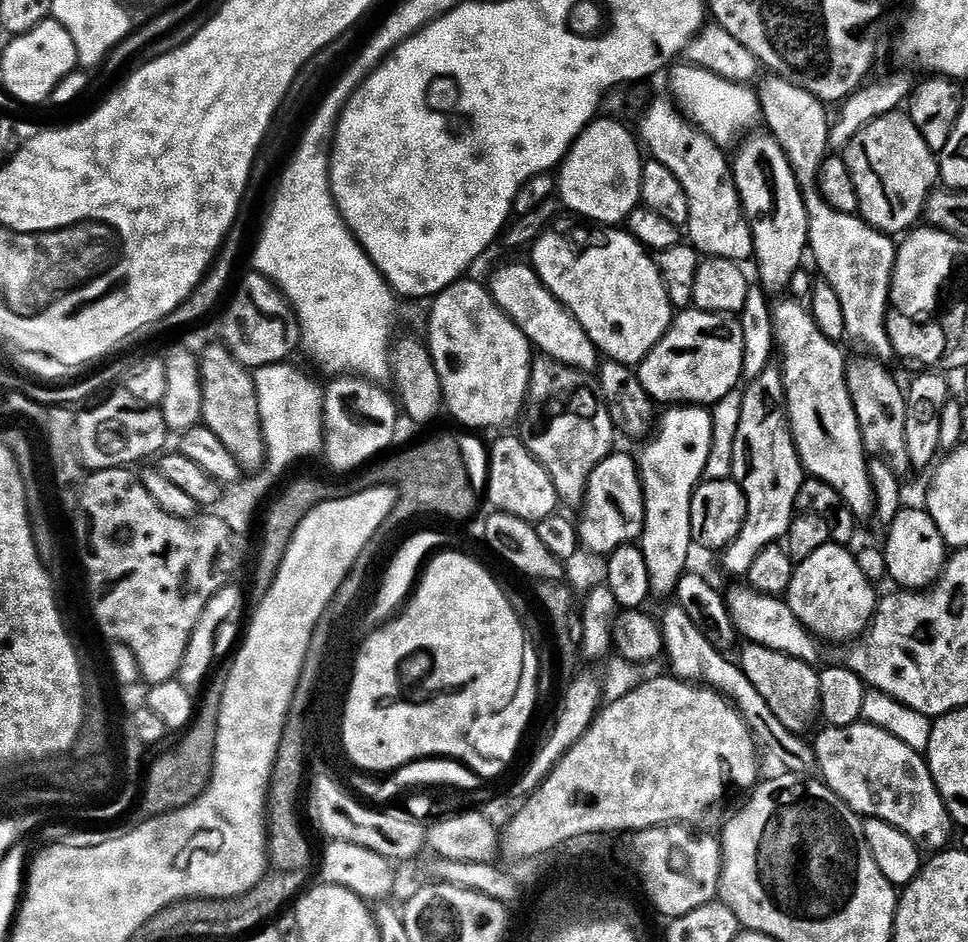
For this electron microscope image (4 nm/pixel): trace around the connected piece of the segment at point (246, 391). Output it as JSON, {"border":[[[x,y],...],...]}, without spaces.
{"border":[[[213,343],[202,352],[200,383],[204,393],[201,408],[203,423],[208,426],[237,424],[242,431],[234,437],[235,443],[256,444],[258,438],[248,429],[249,417],[260,414],[256,401],[256,381],[253,373],[239,364],[223,343]]]}

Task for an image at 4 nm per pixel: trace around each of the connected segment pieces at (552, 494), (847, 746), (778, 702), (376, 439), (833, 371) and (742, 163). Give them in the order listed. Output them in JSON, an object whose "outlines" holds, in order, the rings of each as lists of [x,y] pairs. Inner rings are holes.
{"outlines":[[[[506,436],[496,445],[491,445],[486,500],[493,504],[491,507],[495,511],[522,518],[533,526],[557,515],[558,497],[550,474],[532,457],[525,443],[514,436]]],[[[864,720],[848,727],[829,725],[817,734],[814,754],[821,779],[857,815],[875,817],[913,838],[947,832],[948,812],[927,761],[888,731]]],[[[756,644],[744,646],[738,657],[738,665],[752,682],[758,694],[764,698],[772,712],[776,714],[781,727],[791,734],[799,734],[819,713],[820,675],[819,671],[804,660],[794,659],[781,652]]],[[[338,376],[332,379],[330,384],[325,387],[324,396],[324,423],[326,425],[326,445],[324,453],[329,464],[338,474],[350,474],[365,467],[380,455],[383,455],[389,448],[398,432],[398,418],[400,410],[395,402],[378,386],[369,379],[360,376]],[[361,394],[366,394],[367,398],[373,401],[372,418],[374,422],[362,418],[358,412],[350,412],[354,404],[354,398]],[[342,408],[346,411],[342,413]]],[[[795,298],[780,300],[771,305],[772,327],[782,341],[782,348],[788,353],[784,356],[782,380],[786,385],[788,396],[788,424],[790,433],[809,477],[828,484],[833,493],[841,496],[852,508],[861,508],[864,512],[872,512],[874,508],[874,492],[870,487],[868,476],[869,457],[863,442],[858,414],[848,389],[847,370],[849,361],[844,360],[844,352],[837,341],[826,338],[818,330],[816,319],[801,301]]],[[[771,134],[764,136],[753,135],[752,140],[743,141],[744,148],[740,149],[736,157],[730,160],[732,179],[736,182],[736,189],[740,192],[740,200],[744,203],[744,214],[752,225],[752,237],[754,238],[754,265],[760,271],[760,280],[768,286],[767,291],[780,292],[791,289],[792,279],[798,271],[796,264],[800,260],[800,252],[807,253],[808,247],[808,215],[804,199],[800,193],[798,182],[794,178],[794,169],[786,158],[786,154],[778,146],[778,142]]]]}

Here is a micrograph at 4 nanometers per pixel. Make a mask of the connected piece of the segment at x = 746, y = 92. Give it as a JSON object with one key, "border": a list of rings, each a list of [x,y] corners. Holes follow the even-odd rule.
{"border":[[[677,63],[671,69],[671,72],[673,71],[673,93],[671,92],[671,95],[680,111],[700,131],[705,132],[711,140],[715,140],[721,146],[728,146],[731,140],[738,139],[737,141],[739,141],[745,134],[753,131],[751,128],[755,124],[759,125],[761,123],[760,98],[748,84],[735,84],[733,81],[727,81],[726,78],[708,72],[704,68],[695,67],[691,63],[680,63]],[[750,89],[752,89],[752,92]],[[743,132],[748,133],[743,134]]]}

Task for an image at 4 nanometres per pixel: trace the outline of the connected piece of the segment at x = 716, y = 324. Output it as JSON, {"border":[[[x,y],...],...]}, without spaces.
{"border":[[[695,306],[689,307],[689,312],[684,312],[675,317],[672,321],[671,328],[664,335],[663,339],[658,342],[658,346],[654,346],[648,351],[648,355],[643,357],[638,364],[638,375],[640,377],[640,384],[653,401],[664,403],[664,406],[713,406],[720,402],[720,400],[726,398],[727,395],[735,393],[744,380],[744,346],[746,338],[742,334],[742,326],[739,319],[735,315],[724,316],[720,312],[703,312],[702,309]]]}

